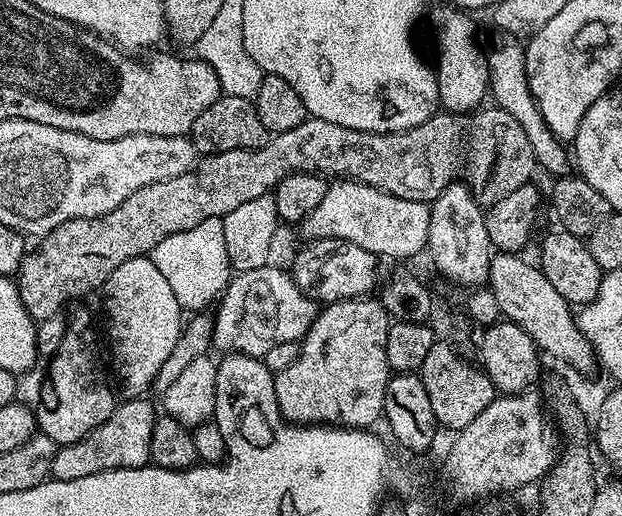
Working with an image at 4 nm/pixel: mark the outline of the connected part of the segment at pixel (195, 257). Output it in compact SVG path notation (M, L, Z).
M222 217L207 218L199 222L199 226L171 234L153 247L151 258L155 266L159 266L163 278L167 278L171 290L175 290L175 298L186 313L208 309L229 284L231 269L223 224Z

